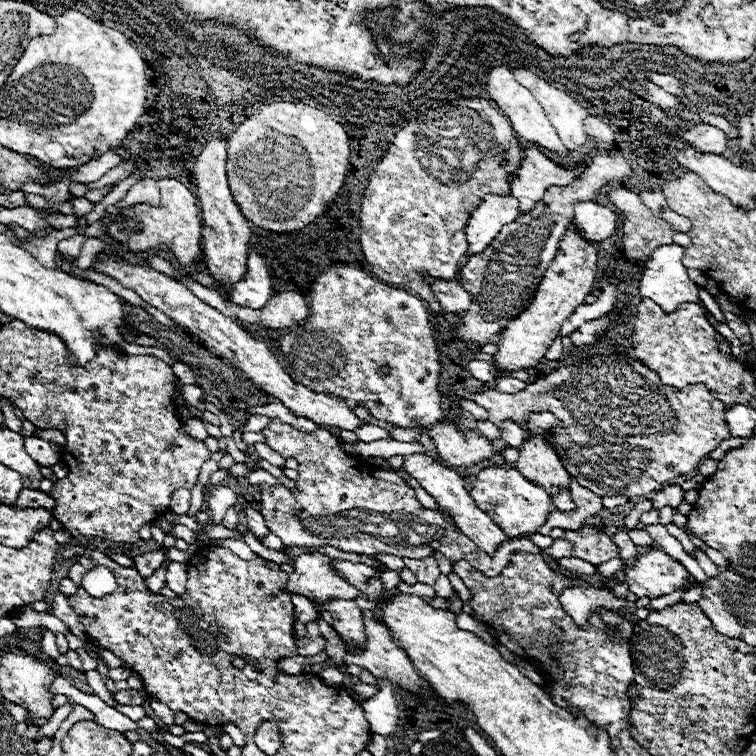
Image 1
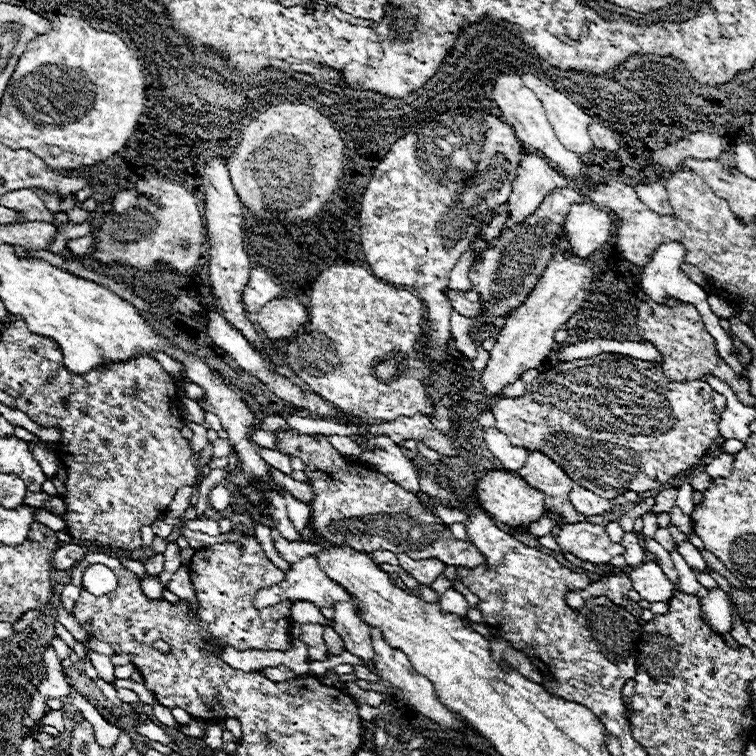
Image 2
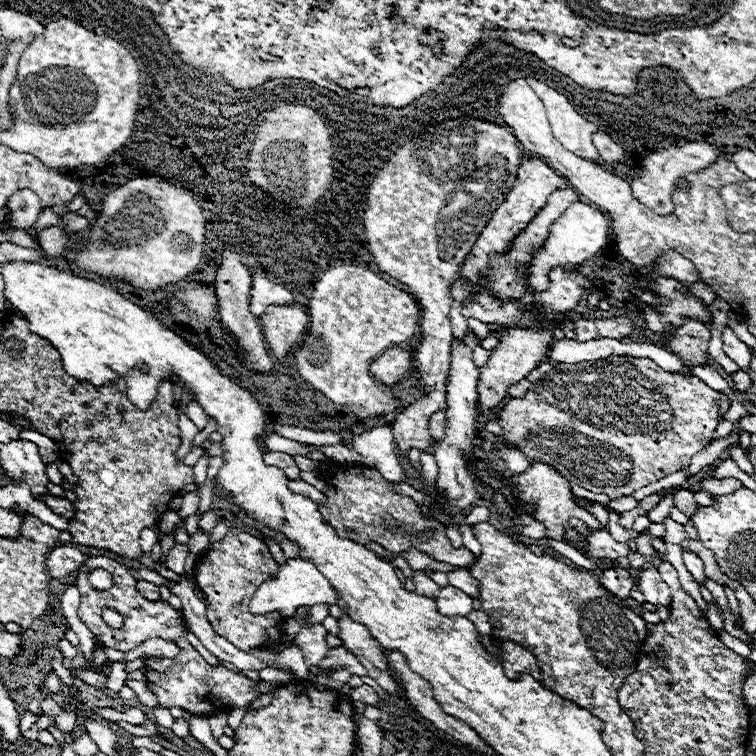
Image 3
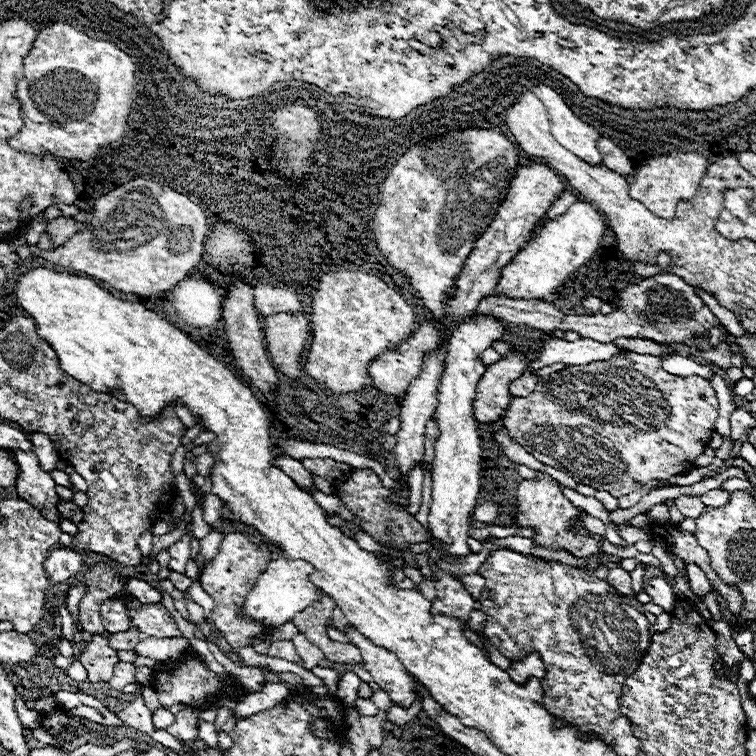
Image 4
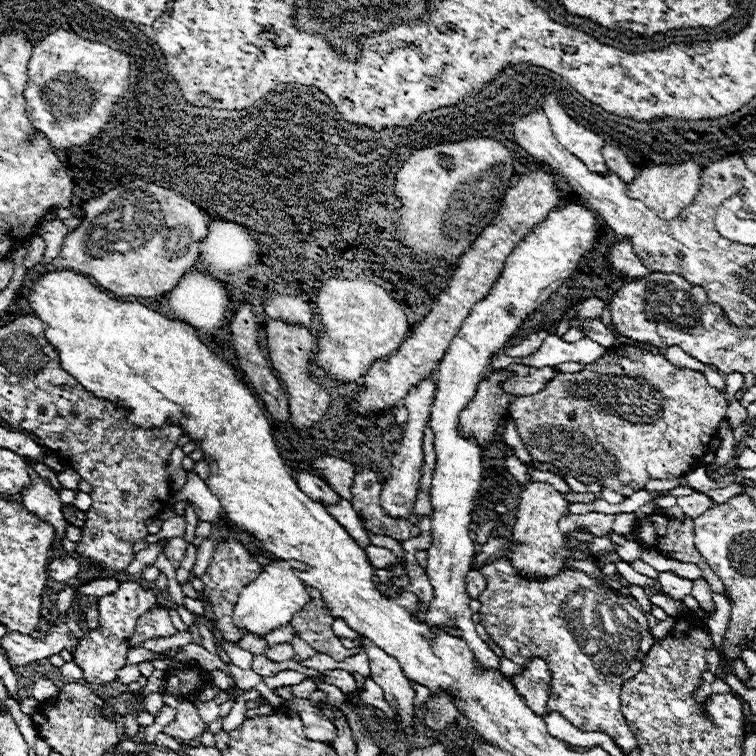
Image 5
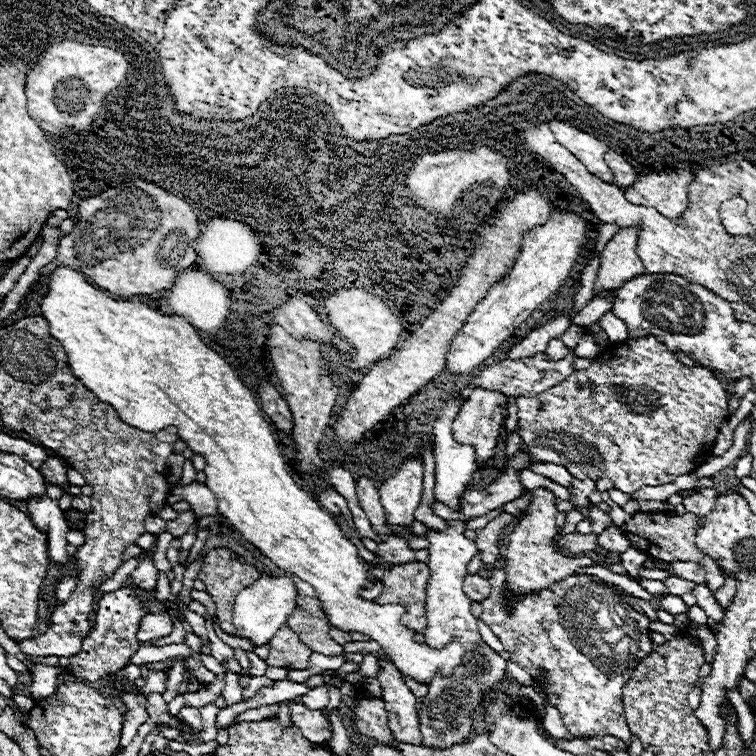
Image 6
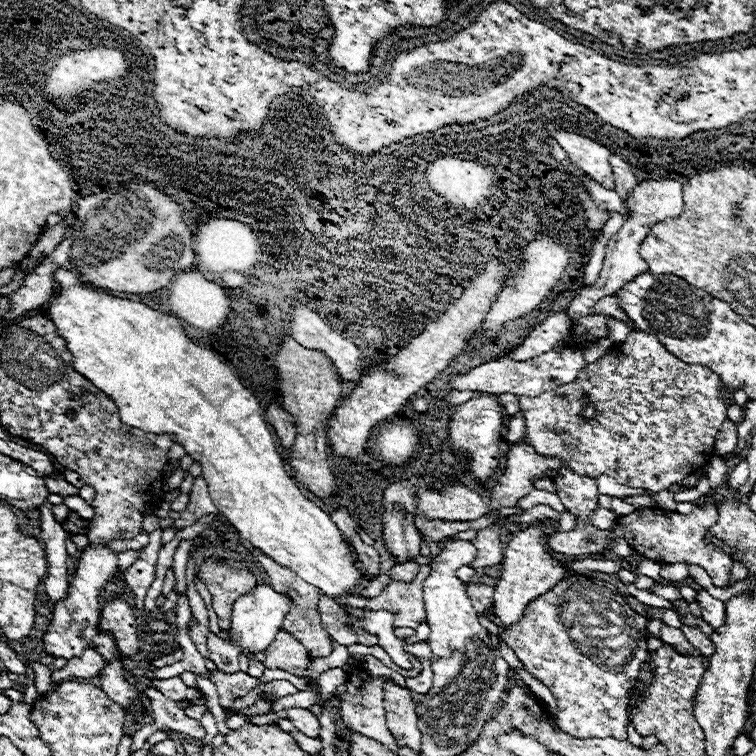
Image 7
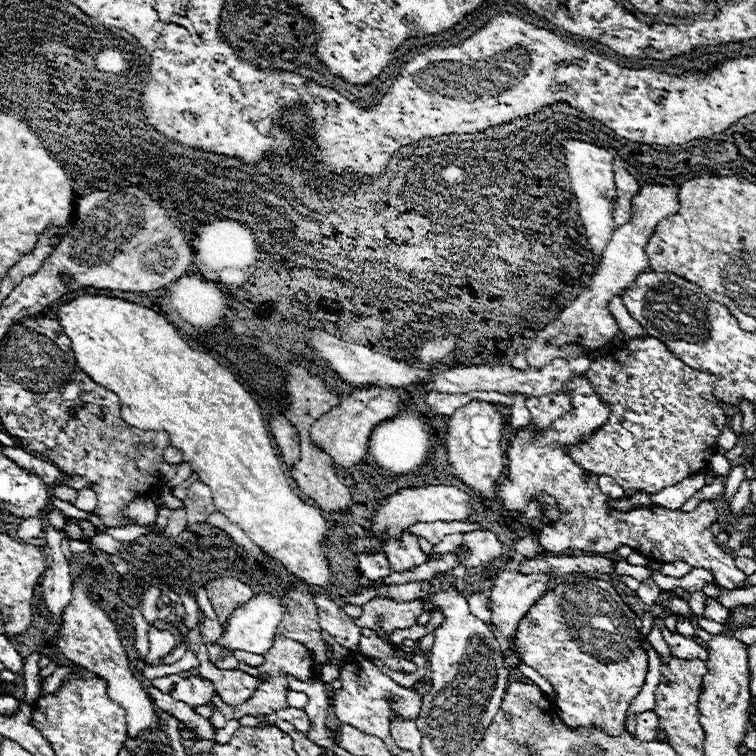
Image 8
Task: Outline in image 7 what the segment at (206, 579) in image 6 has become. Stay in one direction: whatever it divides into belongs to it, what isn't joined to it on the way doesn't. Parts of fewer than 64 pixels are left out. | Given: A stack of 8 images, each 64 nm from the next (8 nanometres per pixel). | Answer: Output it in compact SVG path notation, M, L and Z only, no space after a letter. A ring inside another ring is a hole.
M212 556L198 570L198 578L208 586L220 628L230 630L232 604L240 594L246 594L256 586L256 576L246 568L230 568L220 558Z

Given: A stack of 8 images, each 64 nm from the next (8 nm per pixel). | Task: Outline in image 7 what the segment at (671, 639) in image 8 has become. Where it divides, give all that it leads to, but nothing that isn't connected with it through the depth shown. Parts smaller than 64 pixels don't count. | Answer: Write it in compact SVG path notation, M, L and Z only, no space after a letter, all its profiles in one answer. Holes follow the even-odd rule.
M662 624L660 626L660 638L670 644L670 646L678 646L678 650L682 650L682 654L700 654L682 634L680 628L672 628L672 626L666 626Z

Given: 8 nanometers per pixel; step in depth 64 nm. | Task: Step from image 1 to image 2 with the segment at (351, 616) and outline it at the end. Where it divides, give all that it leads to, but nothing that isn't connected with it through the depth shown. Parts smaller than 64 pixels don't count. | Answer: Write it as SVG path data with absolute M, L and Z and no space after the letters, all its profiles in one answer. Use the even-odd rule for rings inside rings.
M340 602L334 604L334 630L344 640L344 646L354 656L368 662L374 656L372 640L370 640L370 628L368 624L358 616L358 608L352 602Z

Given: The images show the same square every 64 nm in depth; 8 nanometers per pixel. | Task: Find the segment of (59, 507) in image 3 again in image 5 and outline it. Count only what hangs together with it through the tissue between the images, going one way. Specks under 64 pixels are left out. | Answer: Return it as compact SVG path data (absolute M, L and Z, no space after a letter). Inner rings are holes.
M66 504L66 506L62 506L62 514L64 514L64 518L66 518L70 524L82 528L82 522L84 522L84 512L82 512L82 510L78 510L78 508L72 506L72 504Z

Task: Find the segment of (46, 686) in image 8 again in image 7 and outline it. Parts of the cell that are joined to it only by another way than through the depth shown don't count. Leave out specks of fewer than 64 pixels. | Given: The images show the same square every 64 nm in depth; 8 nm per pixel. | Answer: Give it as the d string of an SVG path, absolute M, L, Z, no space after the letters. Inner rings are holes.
M88 646L84 652L82 652L82 658L72 658L68 660L68 664L62 668L62 670L56 670L52 672L52 680L56 684L60 684L60 680L64 680L64 676L76 676L76 678L96 678L100 676L100 670L106 666L106 660L102 658L102 654Z

